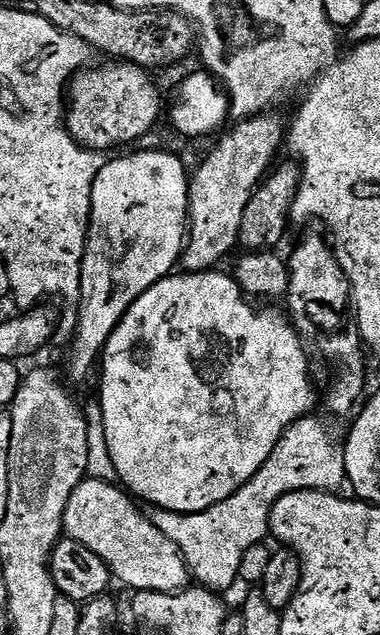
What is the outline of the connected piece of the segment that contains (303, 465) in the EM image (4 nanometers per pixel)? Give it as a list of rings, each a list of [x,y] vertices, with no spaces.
[[[312,418],[299,419],[284,432],[284,436],[276,444],[272,456],[265,463],[264,468],[241,491],[235,491],[226,501],[222,501],[205,511],[199,511],[197,515],[168,517],[165,518],[168,520],[162,523],[163,530],[174,540],[191,572],[193,569],[196,573],[199,580],[197,582],[211,592],[224,593],[227,587],[238,583],[244,558],[254,545],[265,542],[270,531],[272,506],[283,495],[289,495],[295,491],[331,491],[336,493],[341,490],[340,486],[343,483],[345,486],[349,482],[348,469],[345,466],[345,452],[342,450],[341,444],[339,447],[332,440],[332,435],[322,420]]]

